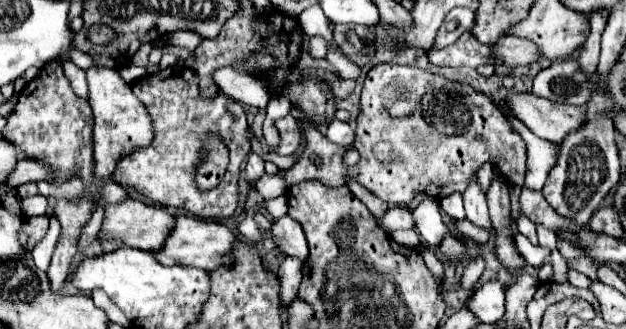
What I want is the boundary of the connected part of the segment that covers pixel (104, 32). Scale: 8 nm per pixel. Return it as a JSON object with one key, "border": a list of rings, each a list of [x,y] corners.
{"border":[[[90,26],[86,38],[92,42],[92,44],[98,44],[98,46],[104,46],[104,44],[110,44],[118,34],[110,28],[110,26]]]}

